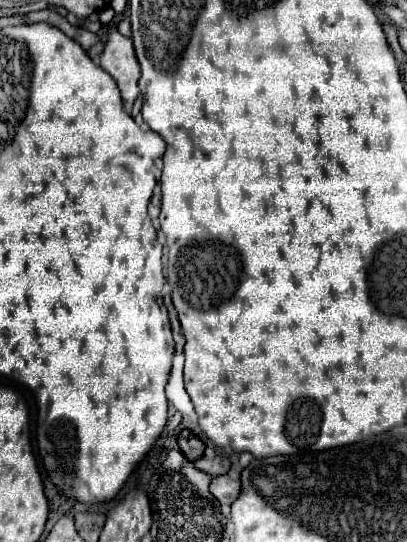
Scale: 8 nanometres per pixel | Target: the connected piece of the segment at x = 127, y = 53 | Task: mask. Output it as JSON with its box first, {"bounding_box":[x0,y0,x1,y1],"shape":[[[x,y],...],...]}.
{"bounding_box":[101,28,141,110],"shape":[[[117,28],[109,30],[105,50],[101,54],[101,68],[113,76],[121,90],[125,108],[131,110],[133,100],[139,96],[137,82],[141,78],[141,68],[133,50],[133,40],[119,34]]]}

